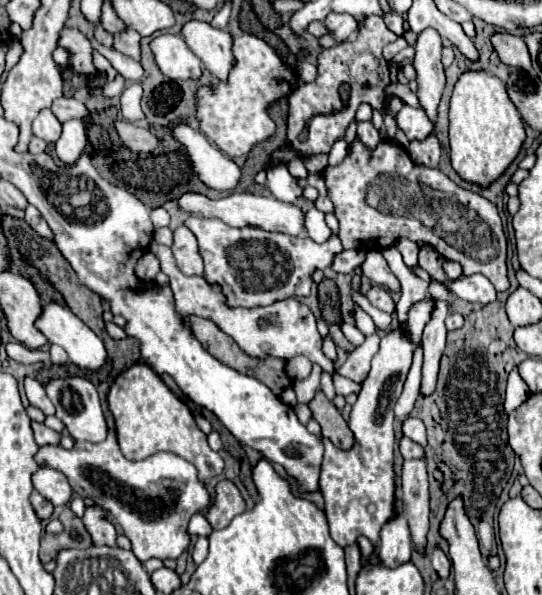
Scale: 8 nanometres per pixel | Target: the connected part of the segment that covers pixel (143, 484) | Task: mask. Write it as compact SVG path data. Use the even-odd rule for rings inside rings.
M110 430L108 438L100 444L76 442L74 450L42 446L36 454L40 466L50 466L66 474L78 496L104 504L112 518L122 526L132 544L132 552L140 562L148 558L176 560L190 542L186 532L188 520L208 508L210 496L196 476L196 468L172 452L158 452L148 460L128 460L118 448L116 432Z

